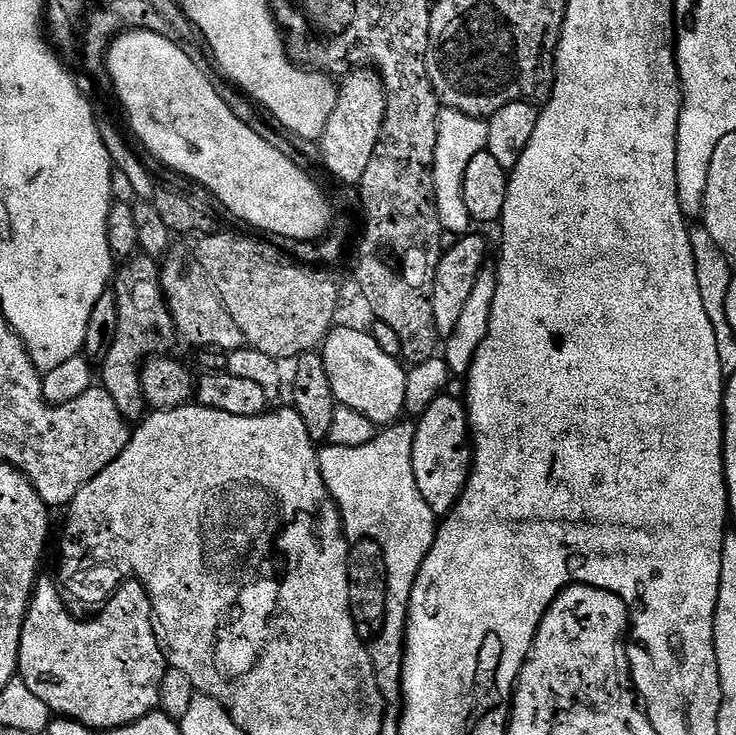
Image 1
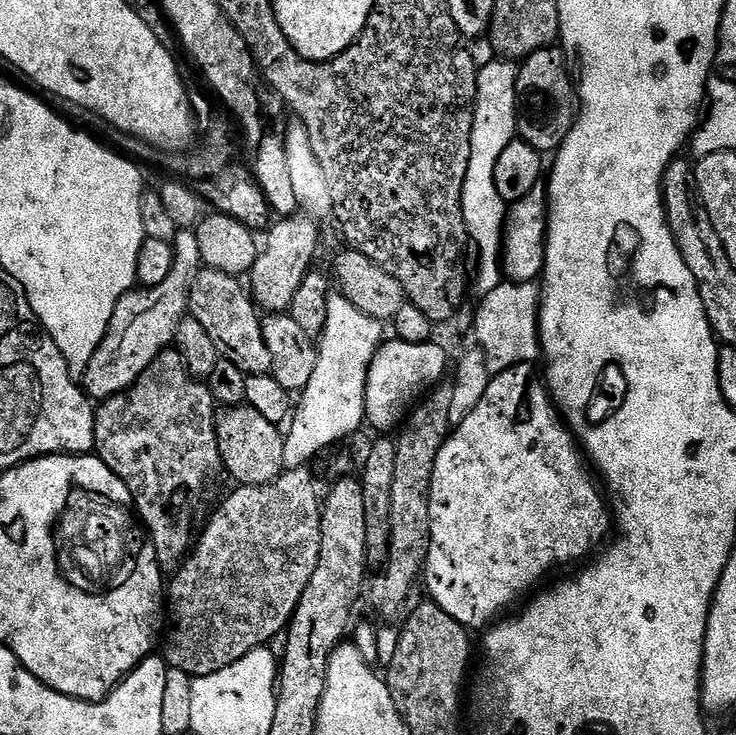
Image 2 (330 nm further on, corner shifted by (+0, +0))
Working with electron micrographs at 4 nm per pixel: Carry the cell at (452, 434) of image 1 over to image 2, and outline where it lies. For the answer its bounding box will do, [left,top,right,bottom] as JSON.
[422,363,614,630]

